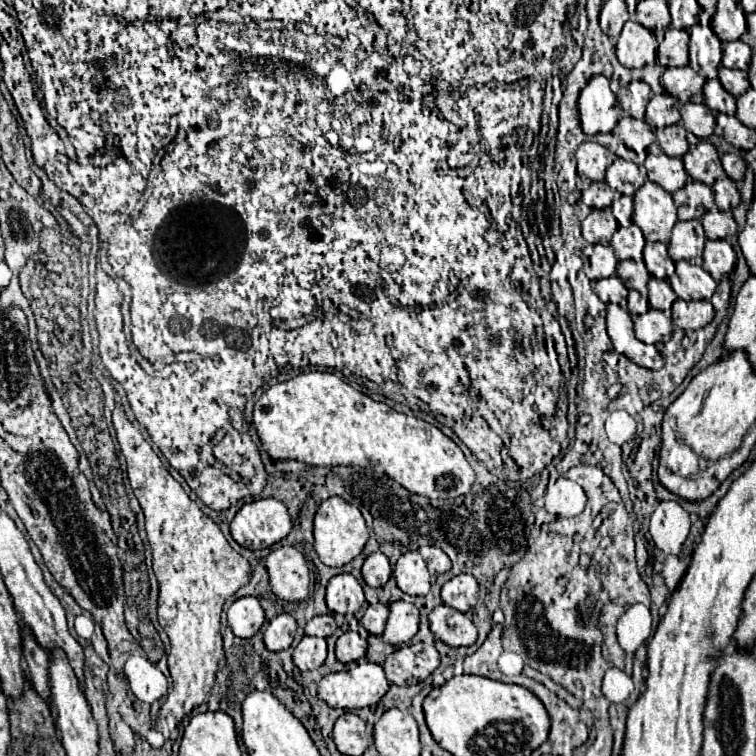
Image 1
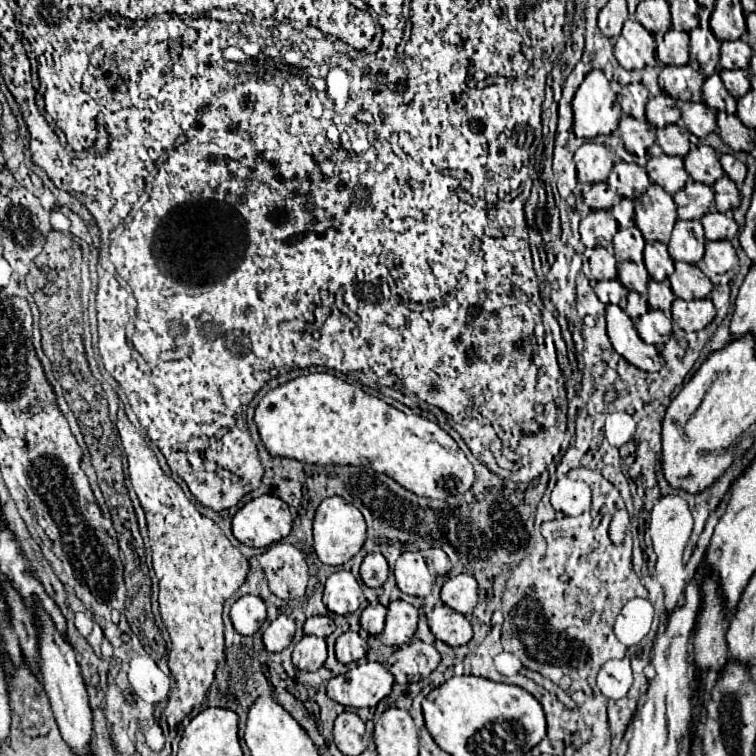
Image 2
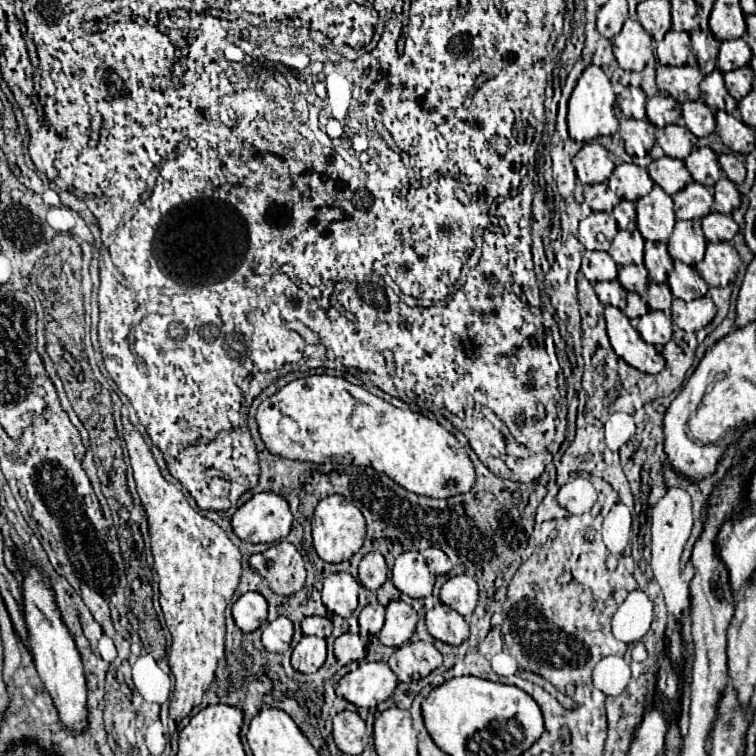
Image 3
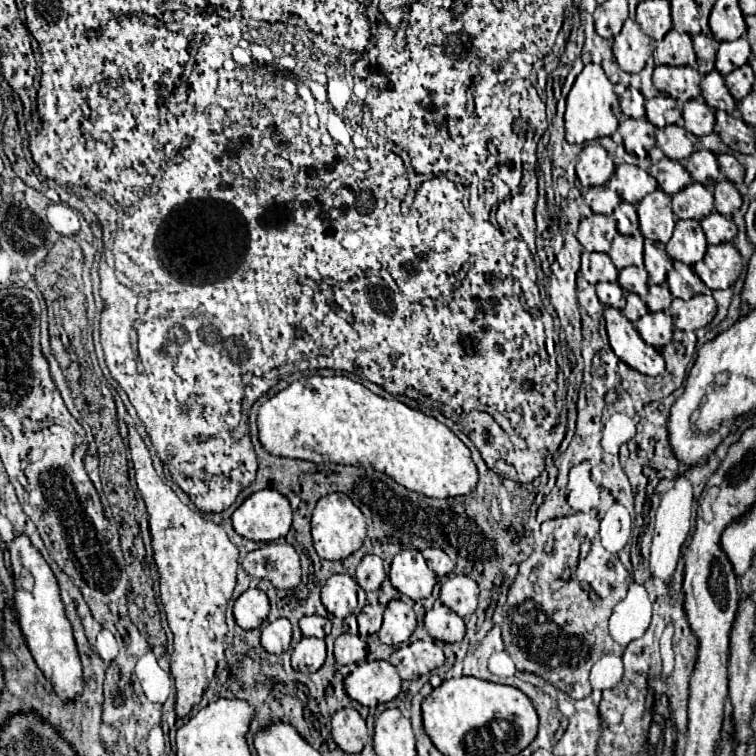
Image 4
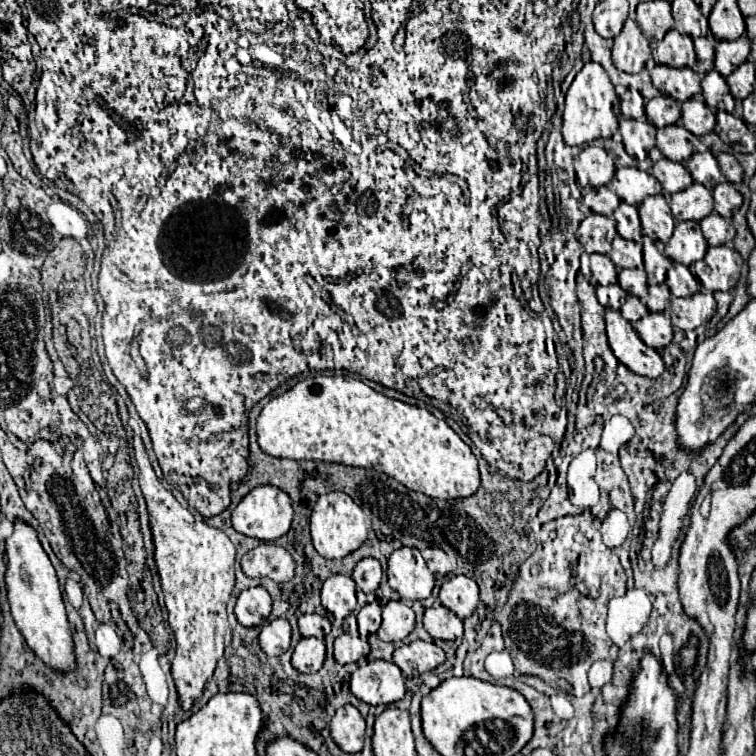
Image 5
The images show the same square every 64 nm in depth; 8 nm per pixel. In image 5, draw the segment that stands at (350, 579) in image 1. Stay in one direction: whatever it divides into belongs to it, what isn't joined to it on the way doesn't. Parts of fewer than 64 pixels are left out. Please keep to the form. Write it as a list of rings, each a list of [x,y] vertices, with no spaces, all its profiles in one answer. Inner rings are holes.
[[[330,576],[322,586],[322,606],[336,620],[344,620],[356,608],[356,586],[350,576]]]

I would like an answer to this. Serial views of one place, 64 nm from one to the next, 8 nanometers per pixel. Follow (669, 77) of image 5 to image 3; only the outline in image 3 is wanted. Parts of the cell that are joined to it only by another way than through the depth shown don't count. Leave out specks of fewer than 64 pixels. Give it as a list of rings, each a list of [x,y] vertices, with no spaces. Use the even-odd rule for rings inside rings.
[[[658,66],[656,68],[656,86],[660,92],[668,92],[678,102],[698,100],[702,74],[692,66]]]

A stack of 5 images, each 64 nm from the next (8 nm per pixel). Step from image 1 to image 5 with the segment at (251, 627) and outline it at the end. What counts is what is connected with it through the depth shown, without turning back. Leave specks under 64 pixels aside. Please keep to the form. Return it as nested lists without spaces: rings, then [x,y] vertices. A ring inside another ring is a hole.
[[[262,586],[244,590],[236,602],[236,616],[242,626],[260,626],[268,620],[272,610],[272,598]]]

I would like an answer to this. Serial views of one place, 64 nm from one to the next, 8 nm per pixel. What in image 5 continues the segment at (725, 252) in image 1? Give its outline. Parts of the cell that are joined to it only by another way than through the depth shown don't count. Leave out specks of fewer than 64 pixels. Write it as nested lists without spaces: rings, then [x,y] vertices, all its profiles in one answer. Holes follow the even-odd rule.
[[[710,246],[706,256],[694,264],[694,272],[700,278],[706,292],[728,292],[740,278],[742,258],[730,246]]]

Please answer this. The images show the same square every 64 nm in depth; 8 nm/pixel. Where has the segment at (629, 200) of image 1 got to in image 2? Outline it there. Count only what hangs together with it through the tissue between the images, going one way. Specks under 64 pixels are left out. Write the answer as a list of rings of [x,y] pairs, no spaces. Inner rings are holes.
[[[623,198],[620,203],[611,208],[611,214],[622,228],[634,226],[634,203],[633,200]]]

